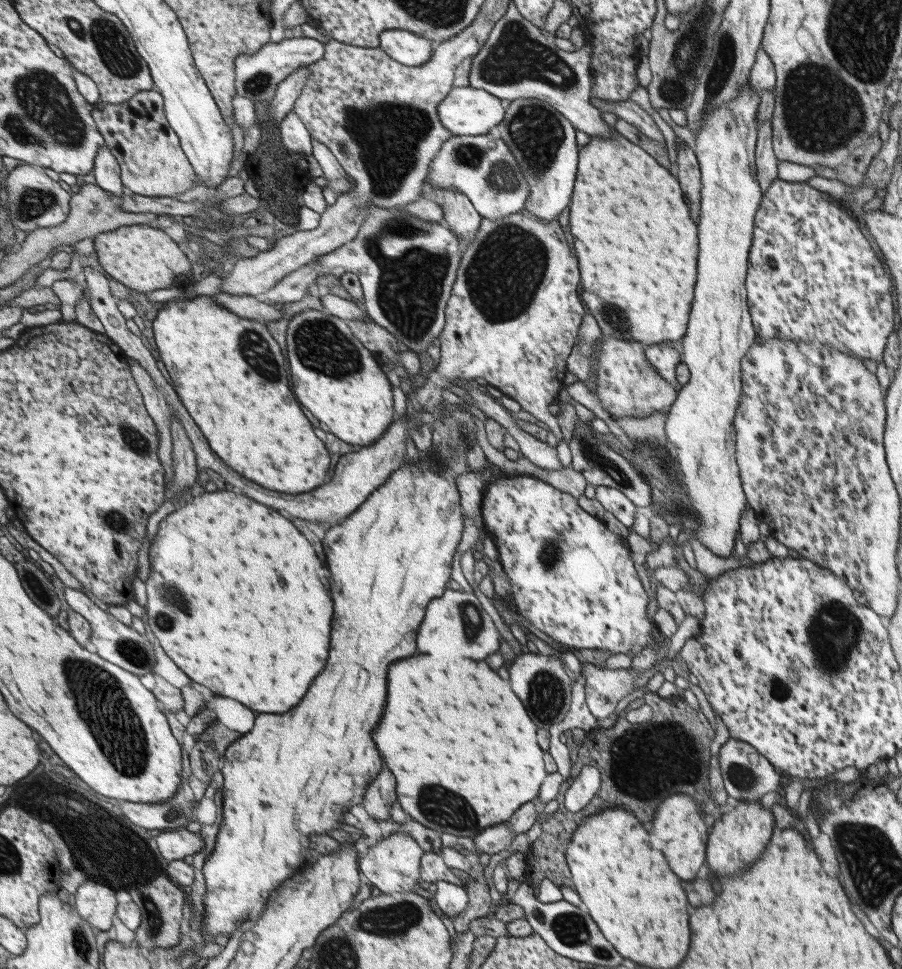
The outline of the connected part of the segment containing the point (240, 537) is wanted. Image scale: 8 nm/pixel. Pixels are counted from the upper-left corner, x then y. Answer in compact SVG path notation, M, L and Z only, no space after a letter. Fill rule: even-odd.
M207 492L187 506L169 514L159 528L159 534L151 546L151 578L146 581L148 601L145 608L151 631L157 636L165 652L175 664L195 682L211 688L215 694L235 698L257 712L289 712L307 694L309 684L321 674L329 658L331 642L331 620L333 620L333 598L331 598L331 572L319 560L313 544L293 526L291 520L281 516L277 510L267 508L247 496L235 492Z

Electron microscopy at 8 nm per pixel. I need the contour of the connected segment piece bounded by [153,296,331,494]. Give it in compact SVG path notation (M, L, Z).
M211 296L181 297L167 301L158 311L153 333L175 390L225 464L269 490L287 494L311 492L317 486L328 484L331 456L291 390L289 362L267 326L231 314L228 307L221 306Z

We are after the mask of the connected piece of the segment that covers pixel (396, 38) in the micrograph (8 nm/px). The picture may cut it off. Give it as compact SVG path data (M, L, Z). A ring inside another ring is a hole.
M389 29L380 33L378 47L405 66L419 66L430 59L434 44L412 31Z

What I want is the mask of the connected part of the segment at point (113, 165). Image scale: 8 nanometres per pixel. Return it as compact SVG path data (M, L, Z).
M105 146L96 158L96 168L93 170L96 184L113 195L122 197L125 185L122 180L122 170L119 160Z

